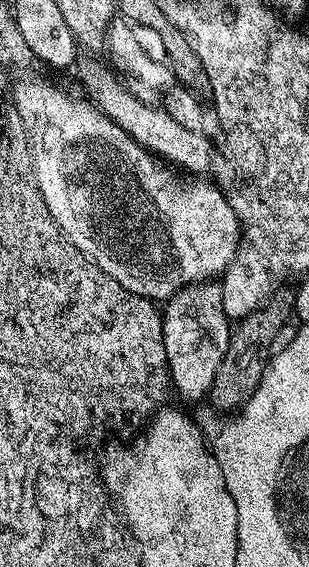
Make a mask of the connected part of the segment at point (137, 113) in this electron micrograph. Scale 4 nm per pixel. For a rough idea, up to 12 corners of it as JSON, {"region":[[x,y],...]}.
{"region":[[88,67],[89,100],[135,143],[192,177],[213,140],[144,104],[117,74]]}

